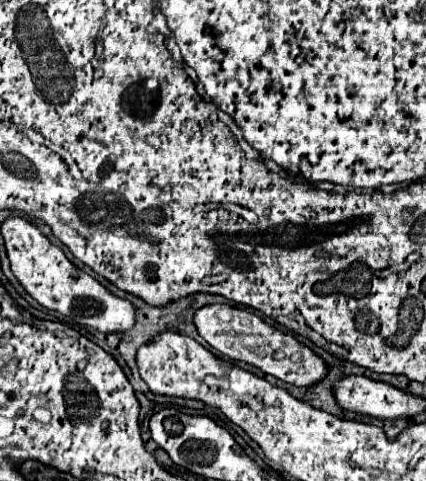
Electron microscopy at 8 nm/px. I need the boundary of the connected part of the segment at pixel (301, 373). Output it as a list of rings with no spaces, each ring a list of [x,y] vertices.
[[[207,305],[197,311],[195,327],[199,335],[219,353],[227,355],[229,359],[249,363],[283,383],[291,383],[295,387],[311,387],[323,381],[327,375],[325,361],[307,345],[297,341],[293,335],[271,327],[261,317],[245,309],[233,305]]]

